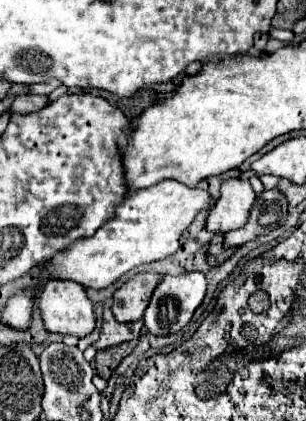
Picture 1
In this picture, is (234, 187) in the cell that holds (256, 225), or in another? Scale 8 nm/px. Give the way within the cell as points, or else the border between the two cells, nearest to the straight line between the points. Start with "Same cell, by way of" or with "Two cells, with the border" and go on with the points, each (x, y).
Two cells, with the border (222, 233), (242, 228), (245, 225), (258, 196)

